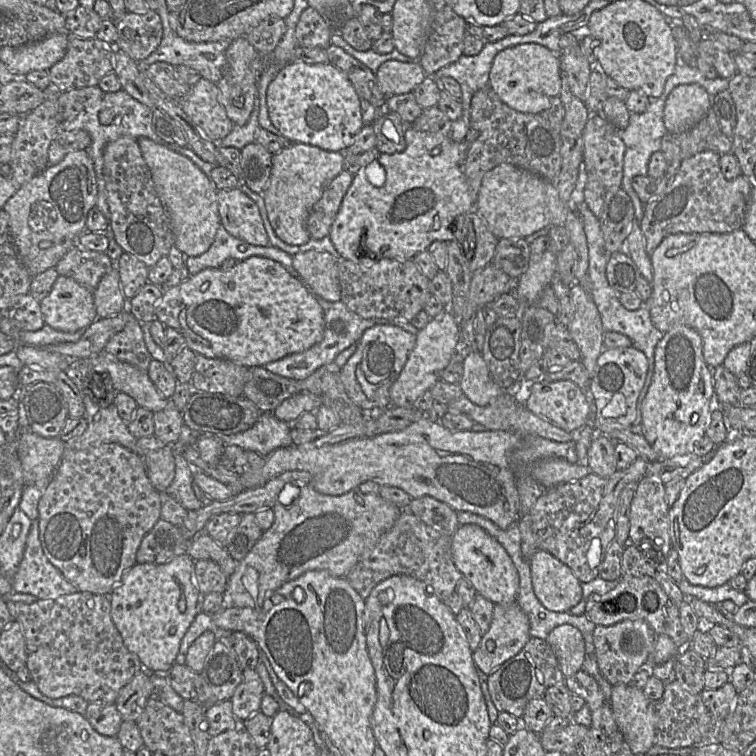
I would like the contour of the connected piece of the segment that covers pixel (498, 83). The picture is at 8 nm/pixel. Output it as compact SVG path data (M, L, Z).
M537 43L517 44L501 50L493 59L489 86L502 102L523 113L541 114L560 95L561 70L559 55Z

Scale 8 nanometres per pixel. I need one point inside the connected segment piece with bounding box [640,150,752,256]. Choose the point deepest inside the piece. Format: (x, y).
(699, 199)

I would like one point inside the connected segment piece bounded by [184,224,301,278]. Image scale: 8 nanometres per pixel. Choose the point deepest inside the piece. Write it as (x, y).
(225, 246)

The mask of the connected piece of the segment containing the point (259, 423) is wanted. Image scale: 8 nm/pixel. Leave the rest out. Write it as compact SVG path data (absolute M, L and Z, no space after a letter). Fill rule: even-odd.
M262 412L255 424L246 431L220 436L225 446L236 445L267 457L278 448L292 444L293 423L276 418L273 412Z

